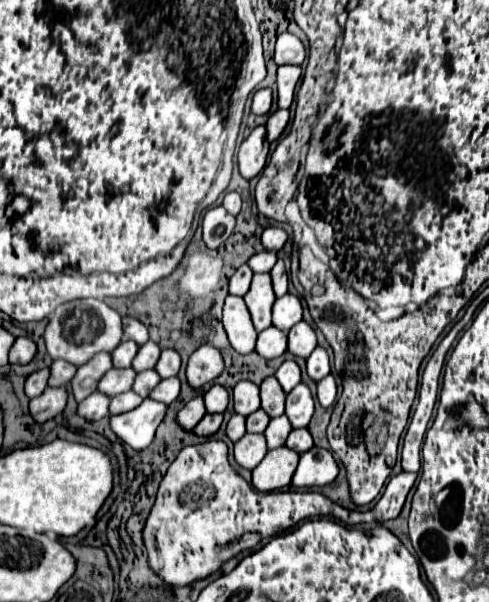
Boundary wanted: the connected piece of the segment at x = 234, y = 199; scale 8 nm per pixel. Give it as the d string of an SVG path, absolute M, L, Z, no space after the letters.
M225 193L223 207L225 207L231 215L239 215L239 211L241 211L241 195L239 195L239 193Z

